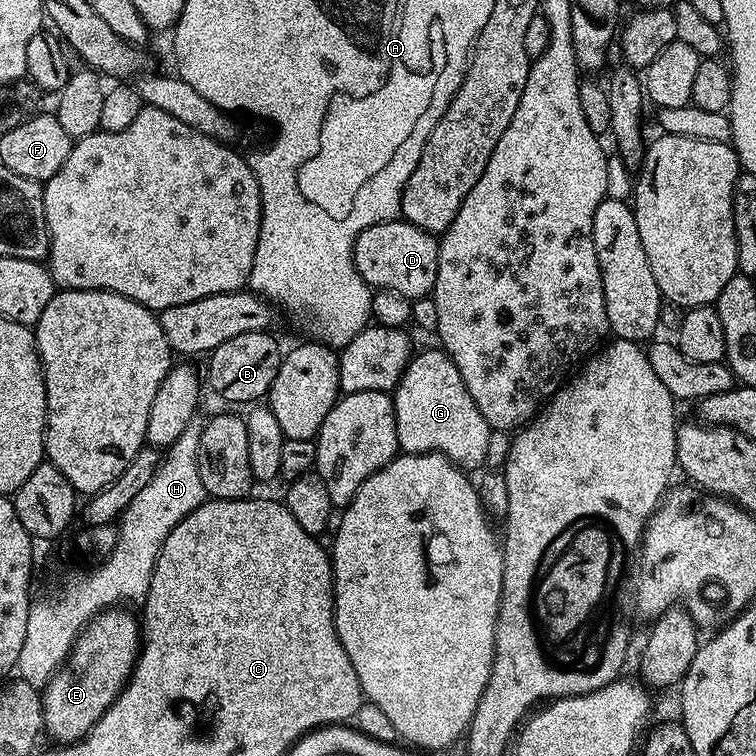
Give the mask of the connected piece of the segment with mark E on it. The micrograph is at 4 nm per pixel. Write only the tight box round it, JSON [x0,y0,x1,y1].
[42,606,142,745]

